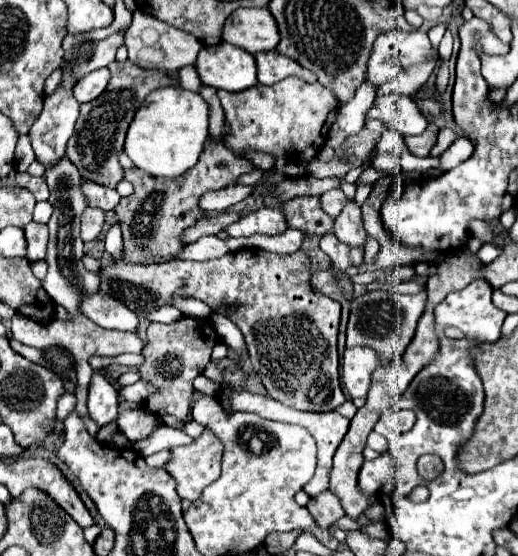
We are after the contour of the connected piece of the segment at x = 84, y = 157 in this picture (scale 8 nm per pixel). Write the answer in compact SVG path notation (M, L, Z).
M132 61L124 63L110 63L110 83L104 91L104 95L96 97L92 103L86 103L80 107L80 117L76 121L74 135L68 141L68 159L78 167L84 179L100 183L104 187L116 187L124 179L124 171L118 163L118 153L124 149L124 137L128 131L128 125L132 123L138 107L146 99L148 93L162 85L172 85L180 87L178 75L166 73L166 71L156 71L156 69L142 69L134 65Z

